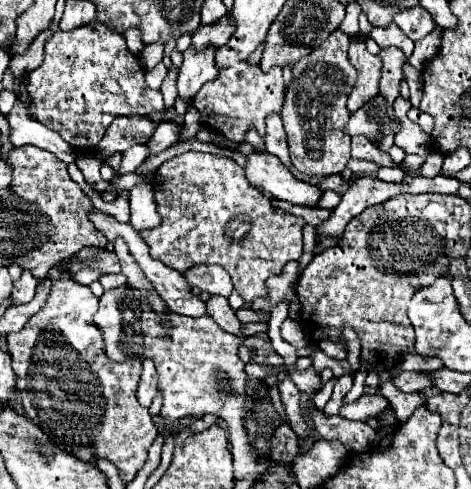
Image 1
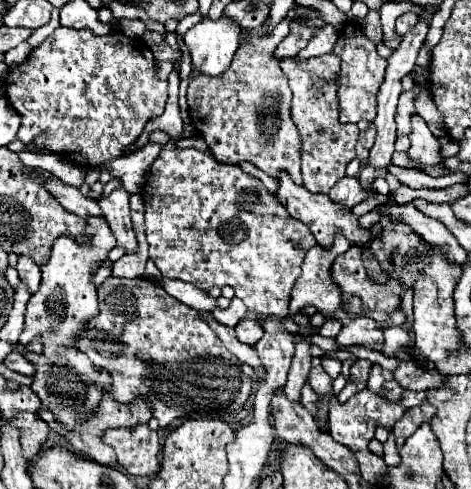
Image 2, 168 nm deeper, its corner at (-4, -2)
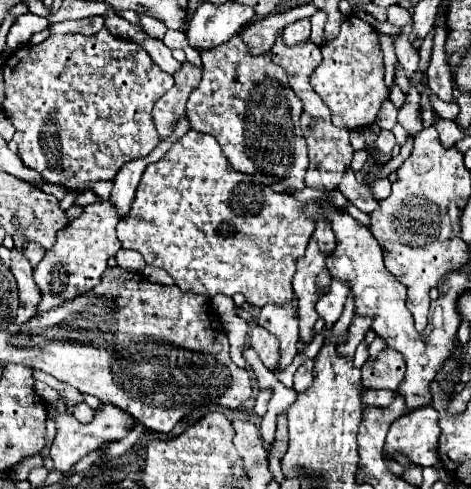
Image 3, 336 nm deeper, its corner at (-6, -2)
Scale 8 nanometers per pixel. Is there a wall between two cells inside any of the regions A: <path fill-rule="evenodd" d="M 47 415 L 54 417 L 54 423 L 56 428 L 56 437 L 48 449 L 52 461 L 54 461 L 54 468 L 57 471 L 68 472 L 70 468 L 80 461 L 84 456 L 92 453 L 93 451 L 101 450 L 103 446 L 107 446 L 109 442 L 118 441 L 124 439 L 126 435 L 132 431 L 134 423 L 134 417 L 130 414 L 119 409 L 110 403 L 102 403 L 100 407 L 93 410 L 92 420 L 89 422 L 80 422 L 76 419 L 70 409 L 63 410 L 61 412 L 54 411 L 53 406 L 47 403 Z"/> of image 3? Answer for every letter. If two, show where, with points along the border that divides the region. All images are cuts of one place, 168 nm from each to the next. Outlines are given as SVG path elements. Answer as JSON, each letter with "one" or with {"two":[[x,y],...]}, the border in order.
{"A":"one"}

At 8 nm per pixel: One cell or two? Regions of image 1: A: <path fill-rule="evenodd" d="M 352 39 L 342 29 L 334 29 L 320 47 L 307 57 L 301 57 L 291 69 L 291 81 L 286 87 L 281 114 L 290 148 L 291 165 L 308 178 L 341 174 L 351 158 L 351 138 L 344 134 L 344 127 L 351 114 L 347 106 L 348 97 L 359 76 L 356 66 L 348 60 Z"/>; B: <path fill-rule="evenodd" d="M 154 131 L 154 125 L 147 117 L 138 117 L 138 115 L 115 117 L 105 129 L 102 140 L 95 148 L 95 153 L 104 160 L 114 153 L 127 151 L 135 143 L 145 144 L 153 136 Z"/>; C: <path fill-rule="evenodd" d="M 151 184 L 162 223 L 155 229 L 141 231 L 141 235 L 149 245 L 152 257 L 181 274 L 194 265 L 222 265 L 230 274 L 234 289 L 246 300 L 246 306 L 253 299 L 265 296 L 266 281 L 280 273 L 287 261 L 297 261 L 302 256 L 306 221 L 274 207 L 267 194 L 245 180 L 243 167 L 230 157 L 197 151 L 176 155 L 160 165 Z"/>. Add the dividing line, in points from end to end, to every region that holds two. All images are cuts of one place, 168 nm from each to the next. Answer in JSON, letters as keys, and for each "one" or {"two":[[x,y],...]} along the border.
{"A":"one","B":"one","C":"one"}

